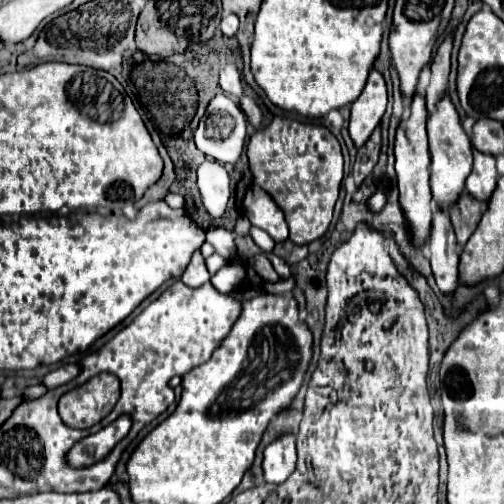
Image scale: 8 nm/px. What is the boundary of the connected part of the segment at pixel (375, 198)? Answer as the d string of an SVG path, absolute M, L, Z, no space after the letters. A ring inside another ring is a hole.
M377 190L367 201L367 206L372 212L379 213L387 202L387 194L383 190Z

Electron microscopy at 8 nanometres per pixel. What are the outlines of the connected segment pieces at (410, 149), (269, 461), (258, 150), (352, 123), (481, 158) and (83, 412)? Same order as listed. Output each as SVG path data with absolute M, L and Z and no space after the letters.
M415 92L413 102L409 106L409 116L401 118L397 132L395 132L395 172L397 172L397 184L399 184L399 202L403 208L405 218L409 220L409 228L413 232L413 240L417 244L425 242L431 228L431 216L433 216L433 196L429 186L429 148L427 148L427 108L425 98Z
M281 434L277 440L273 440L265 452L263 452L263 472L265 480L271 484L285 482L291 472L295 470L295 436L293 434Z
M275 118L265 130L251 136L247 156L255 184L271 194L285 212L289 238L303 242L321 238L329 228L343 178L343 156L337 138L325 126Z
M375 68L369 72L367 84L361 96L351 104L351 120L349 120L349 136L355 146L363 146L375 126L381 122L387 106L387 88L383 74Z
M473 150L473 170L465 180L465 188L477 200L489 200L497 186L497 170L495 156Z
M97 374L85 384L65 392L59 400L59 416L71 428L89 428L101 422L119 398L119 380L113 374Z

